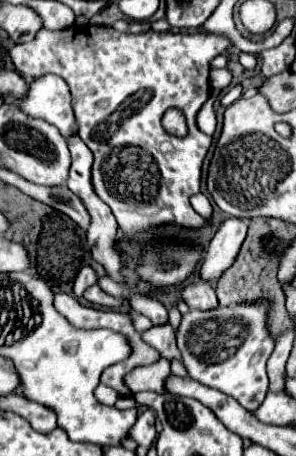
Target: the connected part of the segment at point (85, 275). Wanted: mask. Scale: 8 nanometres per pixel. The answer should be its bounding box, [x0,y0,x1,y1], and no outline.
[73,264,97,297]

